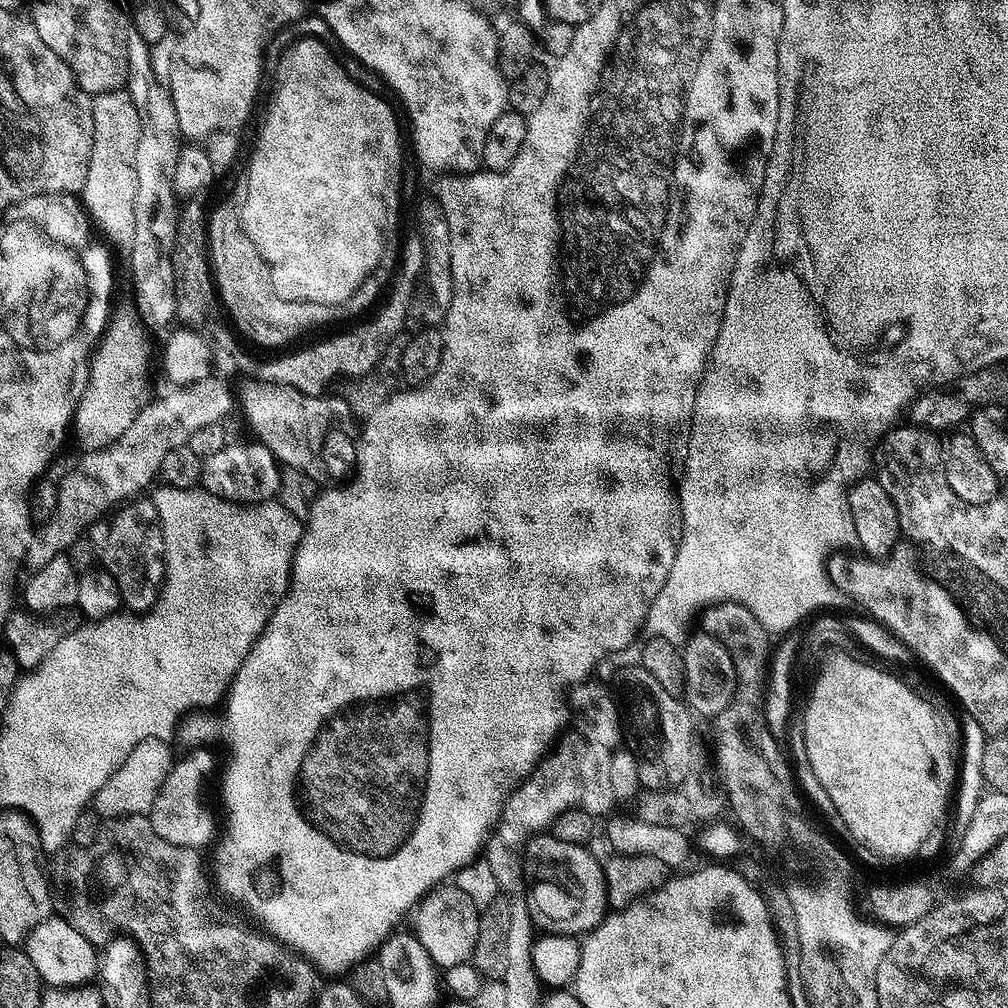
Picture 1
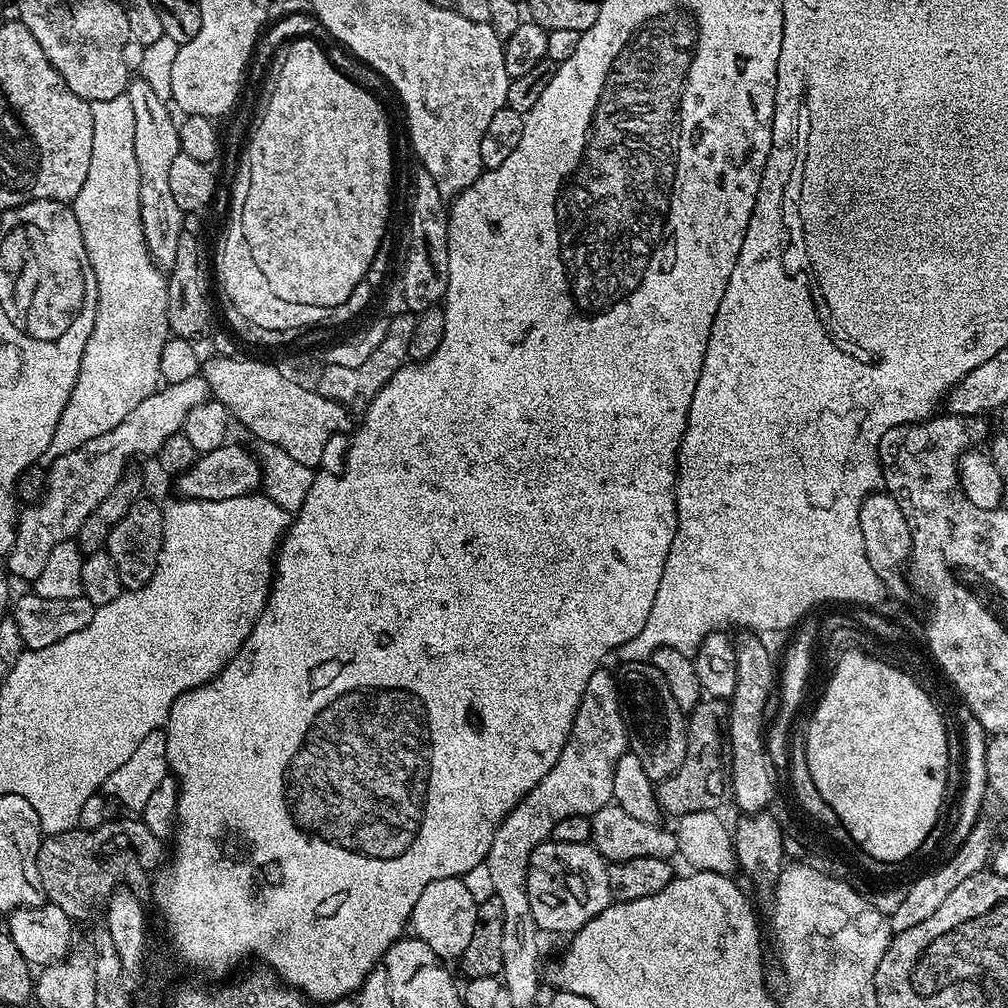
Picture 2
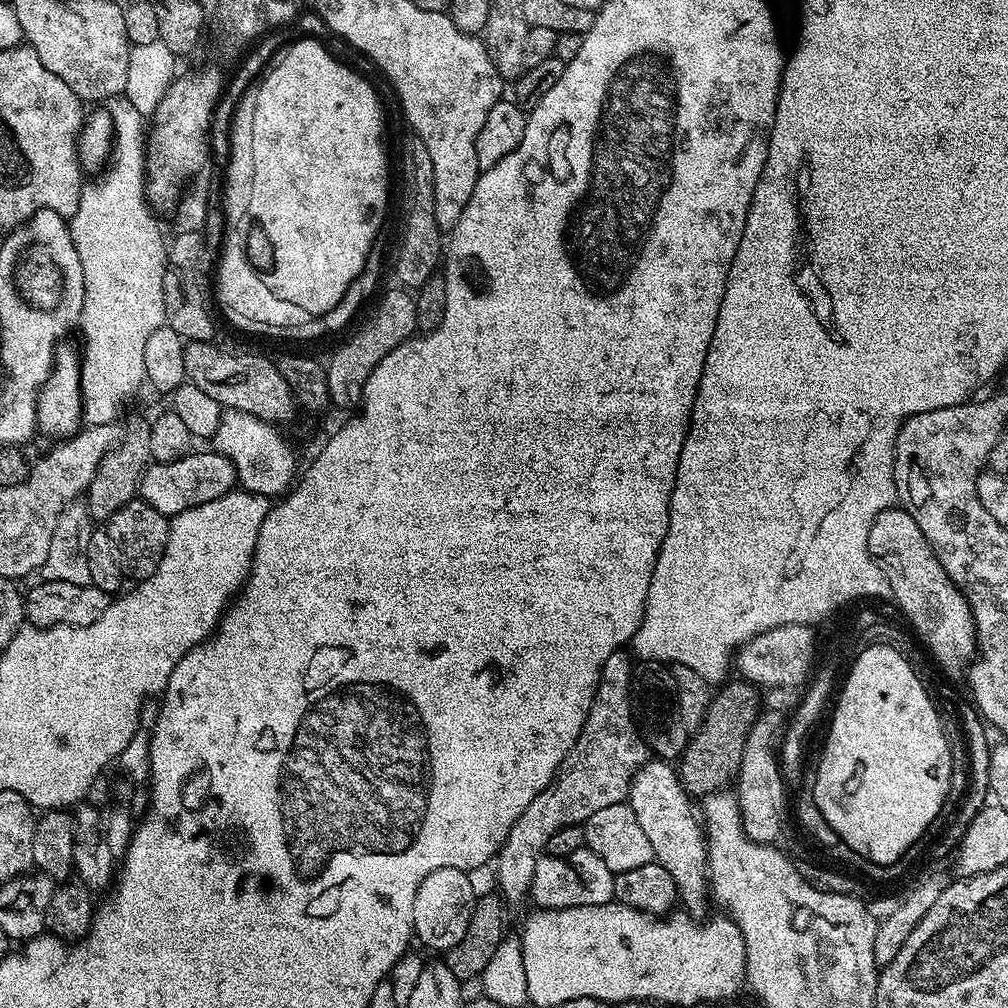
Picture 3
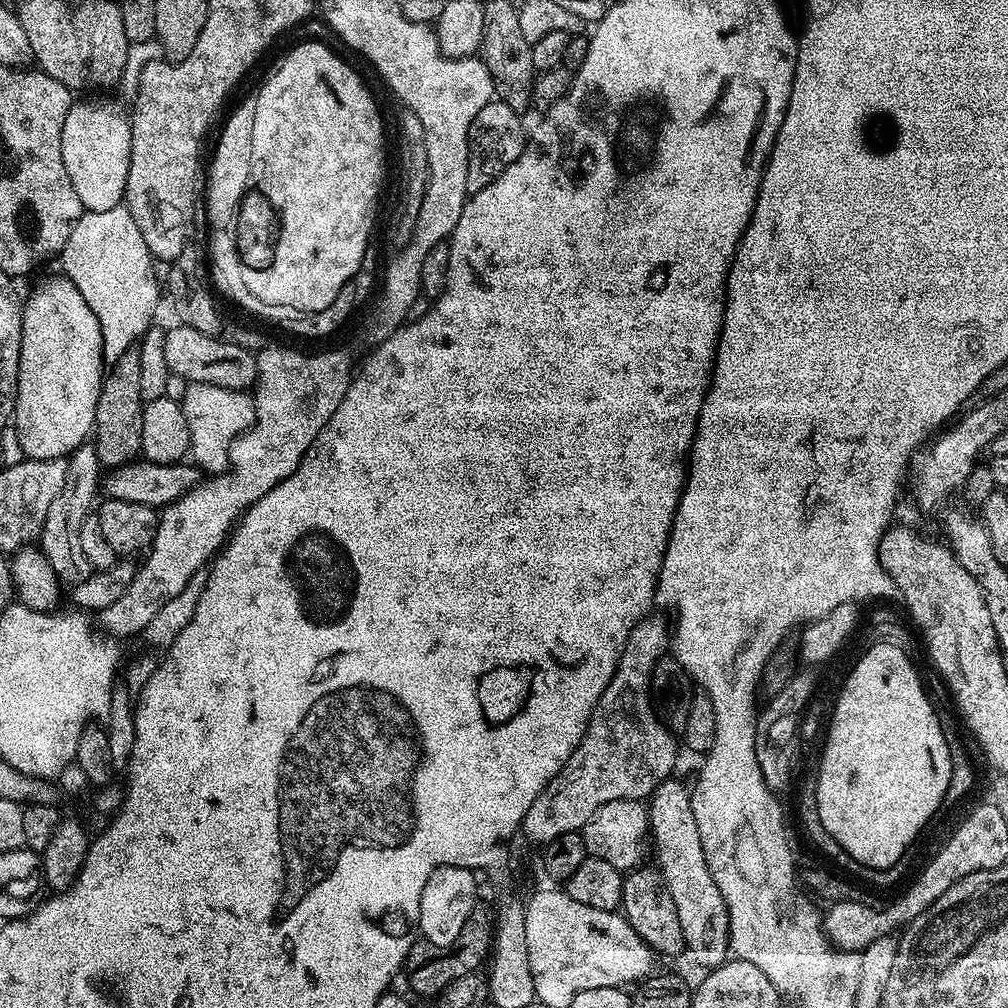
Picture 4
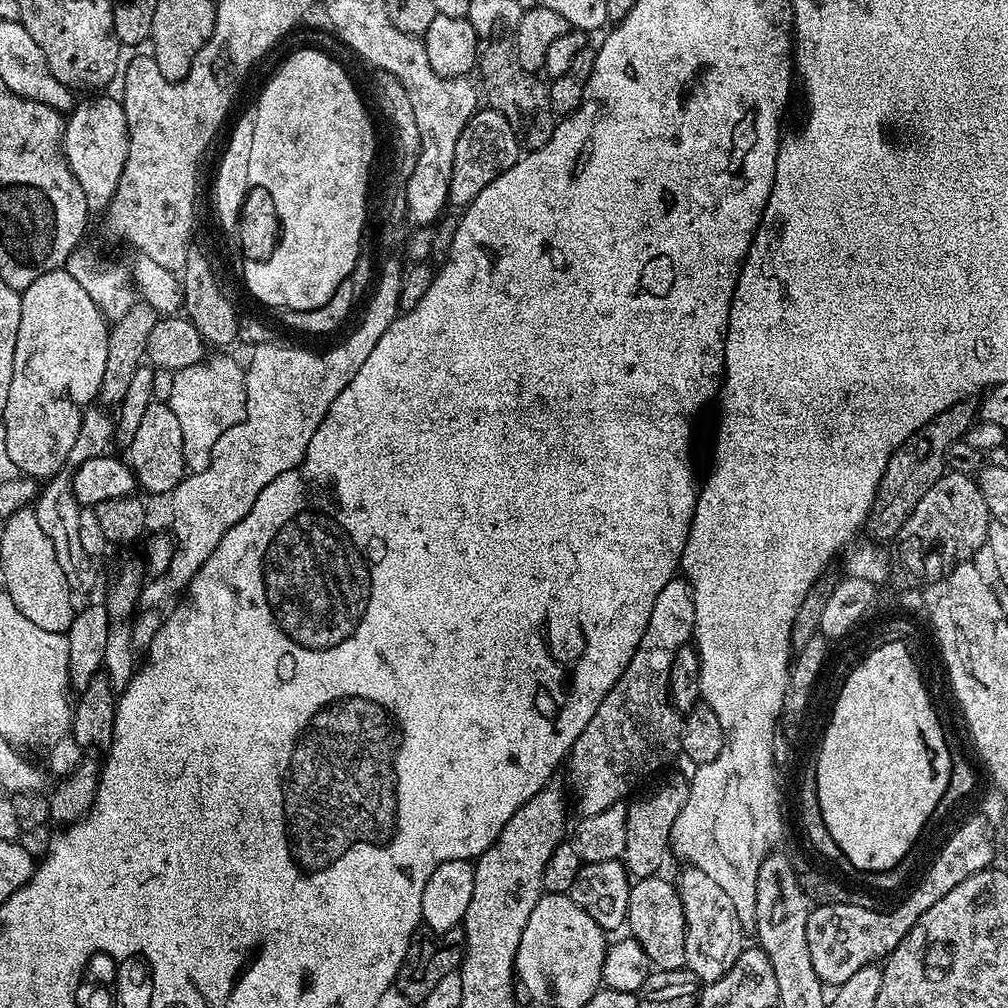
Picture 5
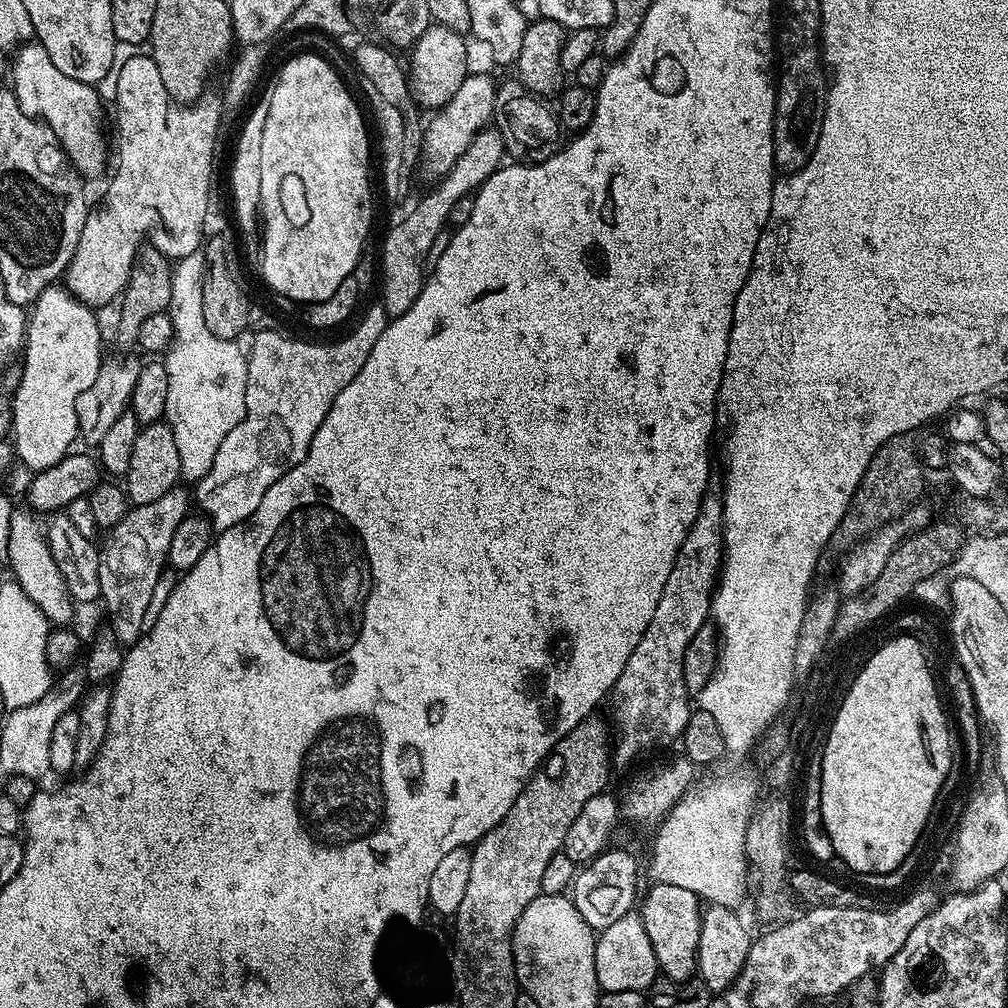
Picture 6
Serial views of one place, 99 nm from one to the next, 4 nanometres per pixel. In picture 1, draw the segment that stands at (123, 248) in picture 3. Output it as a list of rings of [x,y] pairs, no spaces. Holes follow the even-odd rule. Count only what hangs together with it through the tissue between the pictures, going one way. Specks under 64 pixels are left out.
[[[126,90],[119,92],[107,92],[101,96],[92,97],[92,113],[94,114],[94,146],[90,150],[90,166],[86,170],[86,182],[84,183],[84,191],[82,193],[82,203],[84,211],[88,213],[93,225],[97,229],[100,228],[106,232],[111,238],[111,243],[124,244],[124,246],[131,245],[134,238],[134,186],[138,186],[138,178],[134,174],[134,154],[138,147],[138,134],[140,133],[140,123],[138,122],[138,110],[134,110],[134,102],[130,98],[130,94]],[[135,323],[115,324],[105,331],[92,355],[88,385],[76,407],[74,436],[80,439],[84,452],[97,452],[115,444],[126,430],[130,430],[134,418],[146,403],[148,346],[144,342],[145,333]]]

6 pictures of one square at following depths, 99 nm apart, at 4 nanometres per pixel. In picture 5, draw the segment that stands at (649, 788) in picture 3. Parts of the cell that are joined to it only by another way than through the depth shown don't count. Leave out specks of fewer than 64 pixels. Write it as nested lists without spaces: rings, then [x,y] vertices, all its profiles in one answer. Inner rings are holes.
[[[691,866],[682,869],[676,878],[677,892],[686,918],[686,968],[695,974],[697,981],[712,984],[744,953],[746,925],[738,918],[734,902],[723,893],[714,878]]]

